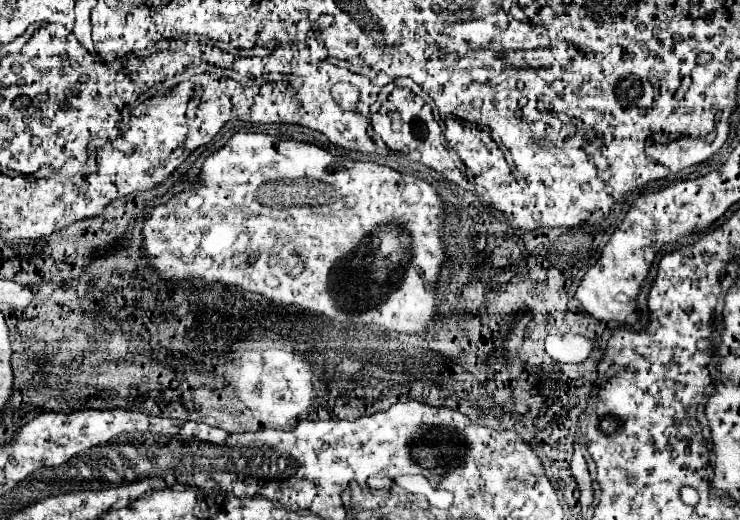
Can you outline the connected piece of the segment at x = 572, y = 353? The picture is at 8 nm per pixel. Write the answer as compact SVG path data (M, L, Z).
M550 335L546 353L556 363L582 363L592 353L592 341L582 335Z

